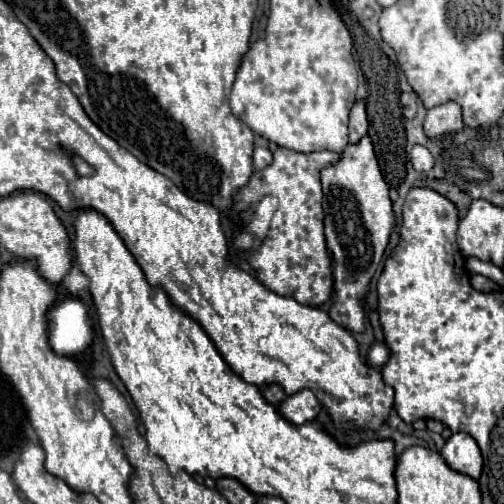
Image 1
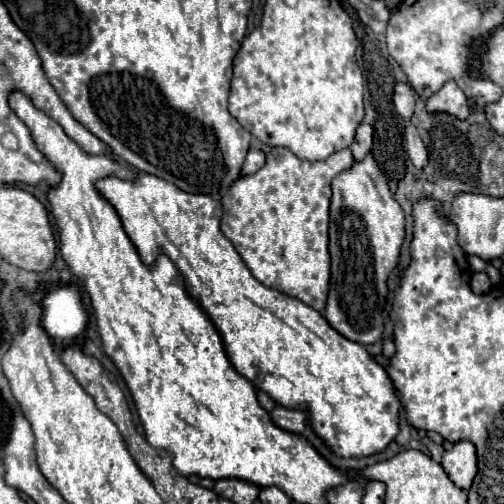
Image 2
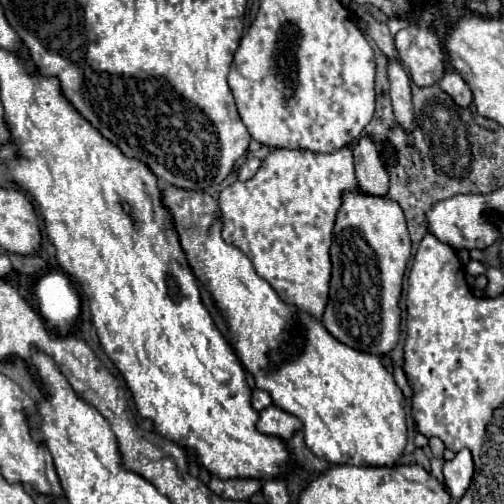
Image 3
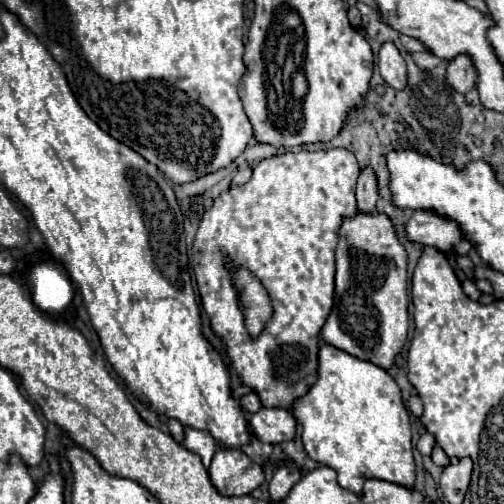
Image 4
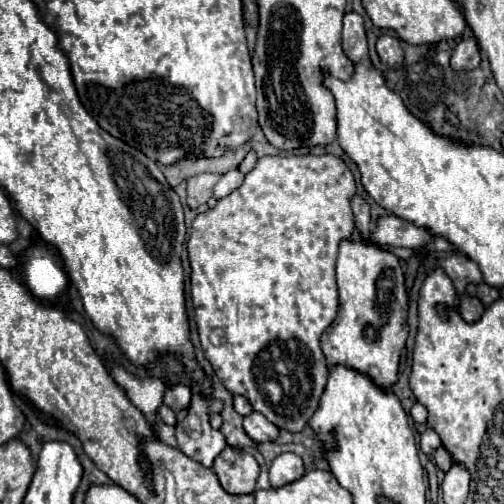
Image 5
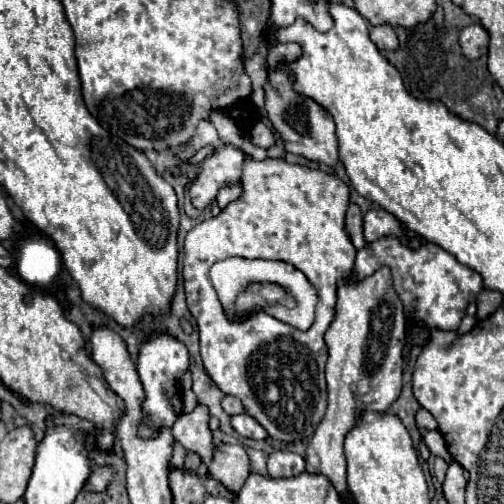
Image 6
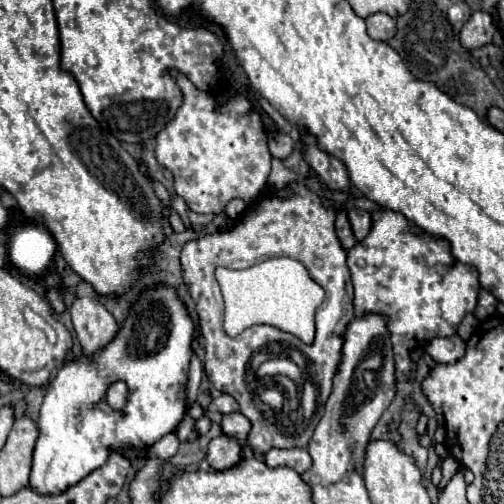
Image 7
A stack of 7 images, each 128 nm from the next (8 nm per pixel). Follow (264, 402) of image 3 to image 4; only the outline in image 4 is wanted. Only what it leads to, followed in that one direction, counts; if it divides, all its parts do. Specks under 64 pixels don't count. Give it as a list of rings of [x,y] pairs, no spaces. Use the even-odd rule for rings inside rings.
[[[254,392],[242,396],[242,398],[240,398],[240,406],[242,406],[242,410],[244,410],[246,414],[254,414],[254,412],[258,412],[258,410],[262,408],[260,398],[258,398]]]

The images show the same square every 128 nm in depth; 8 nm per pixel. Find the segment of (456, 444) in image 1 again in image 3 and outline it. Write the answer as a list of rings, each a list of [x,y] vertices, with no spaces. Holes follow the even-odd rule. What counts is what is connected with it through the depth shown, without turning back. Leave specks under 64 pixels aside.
[[[468,448],[460,450],[454,456],[454,460],[444,462],[444,482],[446,482],[446,488],[448,488],[450,496],[456,502],[468,490],[472,474],[474,474],[474,464],[472,464],[472,454],[468,452]]]

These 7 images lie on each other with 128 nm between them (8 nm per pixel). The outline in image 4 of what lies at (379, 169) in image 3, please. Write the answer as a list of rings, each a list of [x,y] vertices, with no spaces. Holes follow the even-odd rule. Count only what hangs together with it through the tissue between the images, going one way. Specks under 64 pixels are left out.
[[[372,168],[362,170],[356,186],[356,200],[358,200],[358,212],[374,212],[376,206],[376,180]]]

